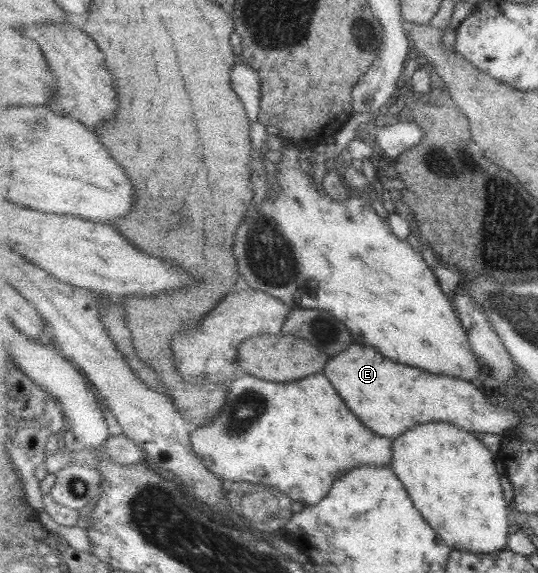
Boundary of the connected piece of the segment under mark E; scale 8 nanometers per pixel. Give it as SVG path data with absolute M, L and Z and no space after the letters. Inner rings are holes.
M353 345L333 357L329 367L325 367L325 375L333 379L333 385L341 391L345 403L353 407L355 415L361 415L373 431L391 439L397 439L420 423L451 423L465 431L495 435L505 435L509 429L522 424L517 424L517 412L483 395L475 383L395 363L365 345Z

